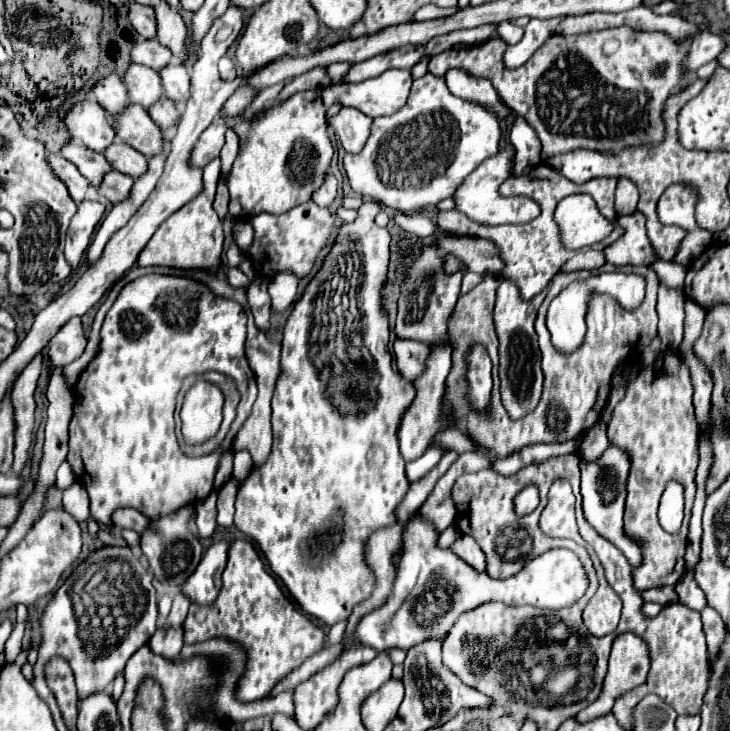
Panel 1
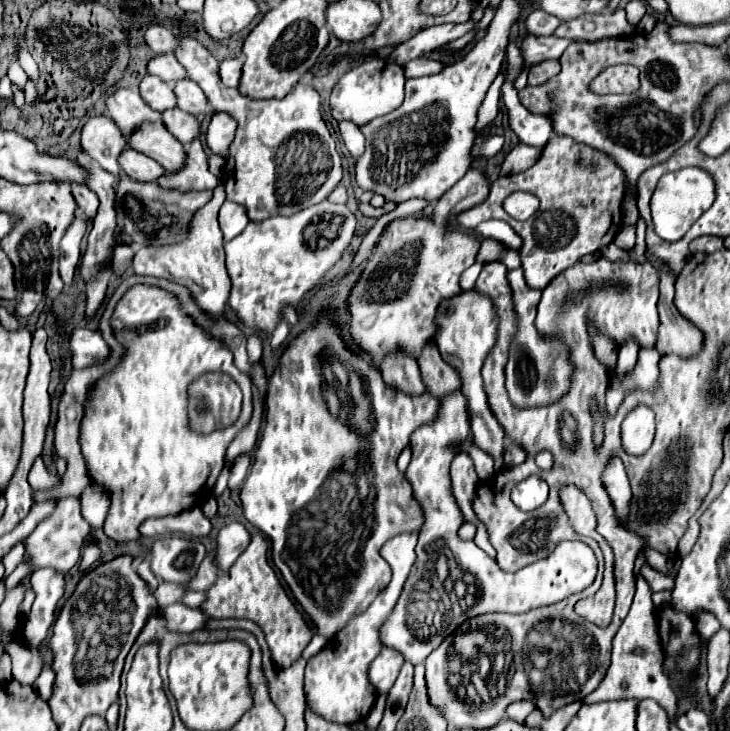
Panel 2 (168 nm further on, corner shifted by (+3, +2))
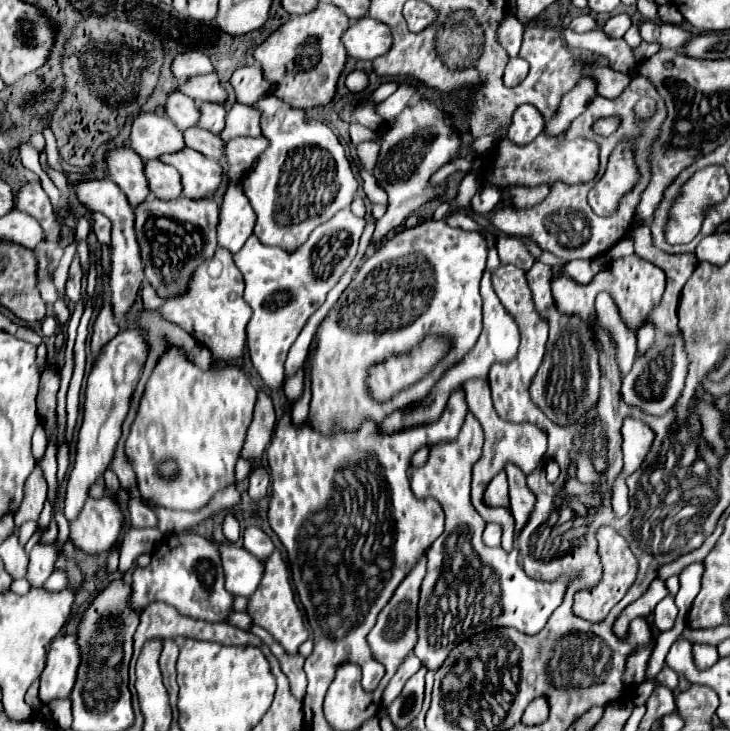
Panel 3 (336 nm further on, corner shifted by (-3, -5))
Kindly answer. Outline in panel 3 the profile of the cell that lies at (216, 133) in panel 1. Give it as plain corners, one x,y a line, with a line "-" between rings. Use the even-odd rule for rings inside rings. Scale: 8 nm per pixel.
235,102
227,114
227,126
221,132
221,138
227,142
237,136
259,136
261,134
261,110
255,106
245,106

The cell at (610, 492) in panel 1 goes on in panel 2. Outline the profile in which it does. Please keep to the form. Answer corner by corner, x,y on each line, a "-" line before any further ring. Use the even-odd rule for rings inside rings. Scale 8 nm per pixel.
643,565
641,575
647,579
647,583
653,591
671,591
671,587
675,583
675,575
655,571
651,565

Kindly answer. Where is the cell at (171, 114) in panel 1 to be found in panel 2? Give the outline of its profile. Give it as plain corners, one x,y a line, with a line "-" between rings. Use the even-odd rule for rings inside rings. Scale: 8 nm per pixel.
179,107
167,109
161,113
163,123
171,131
173,137
177,137
183,145
191,143
191,139
199,133
199,121
195,115
187,115
185,111
179,111

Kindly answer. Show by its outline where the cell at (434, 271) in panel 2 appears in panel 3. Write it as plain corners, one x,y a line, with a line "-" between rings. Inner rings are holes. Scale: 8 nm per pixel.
429,220
417,228
397,232
367,258
315,332
317,344
307,364
307,376
311,380
309,426
315,426
317,432
325,436
357,432
365,420
381,422
381,418
393,410
409,408
427,398
433,384
461,362
481,334
479,282
487,256
487,242
479,232
451,228
445,220
-
435,334
449,336
453,344
453,350
443,362
445,366
437,366
423,382
399,392
389,400
389,406
375,404
365,392
363,370
367,370
371,362
407,352
425,336

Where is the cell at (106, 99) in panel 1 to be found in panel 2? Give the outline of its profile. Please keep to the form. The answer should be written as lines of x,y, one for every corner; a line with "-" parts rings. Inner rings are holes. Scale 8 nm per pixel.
125,87
115,89
107,97
105,105
107,105
109,117
117,123
117,127
123,131
125,137
129,137
129,133
135,127
139,127
141,123
145,123
145,121
159,121
161,119
159,111
149,109
149,105
133,89
125,89

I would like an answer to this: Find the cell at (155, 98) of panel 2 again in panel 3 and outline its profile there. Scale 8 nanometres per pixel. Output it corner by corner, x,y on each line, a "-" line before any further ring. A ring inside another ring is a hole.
173,92
167,98
167,106
165,106
167,116
175,122
175,126
179,130
187,130
197,126
199,122
199,106
193,98
181,94
181,92

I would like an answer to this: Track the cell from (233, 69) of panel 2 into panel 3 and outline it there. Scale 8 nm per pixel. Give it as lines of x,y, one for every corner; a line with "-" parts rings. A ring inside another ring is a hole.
245,66
233,72
231,86
235,90
237,102
241,104
255,104
257,98
263,98
273,90
273,84
263,76
261,66

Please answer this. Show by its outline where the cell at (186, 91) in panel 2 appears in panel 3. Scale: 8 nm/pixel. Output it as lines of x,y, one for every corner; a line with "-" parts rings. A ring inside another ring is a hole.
201,104
201,120
199,120
199,126
213,132
213,134
219,134
223,128
225,128
225,118
227,118
227,110
225,106
221,104

